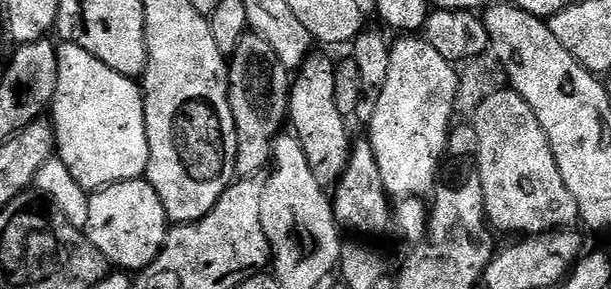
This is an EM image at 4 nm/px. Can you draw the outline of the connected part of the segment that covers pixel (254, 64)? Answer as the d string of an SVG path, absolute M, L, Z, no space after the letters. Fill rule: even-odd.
M249 31L243 39L239 39L239 47L235 47L227 65L227 76L230 83L229 102L237 132L236 176L253 179L264 165L270 164L273 139L286 124L291 75L281 65L271 44L257 33Z

